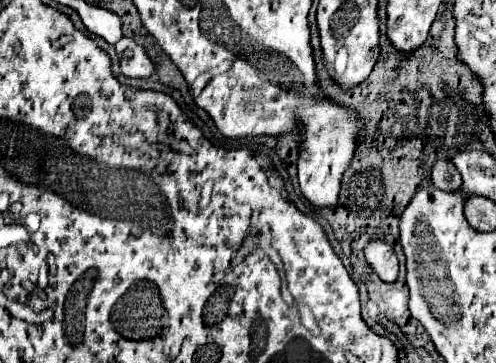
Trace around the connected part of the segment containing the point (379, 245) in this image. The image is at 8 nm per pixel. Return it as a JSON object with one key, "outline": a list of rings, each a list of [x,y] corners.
{"outline":[[[372,240],[368,246],[364,246],[364,256],[366,262],[372,266],[372,270],[384,280],[384,282],[394,282],[398,276],[398,256],[392,248],[392,244],[384,240]]]}

